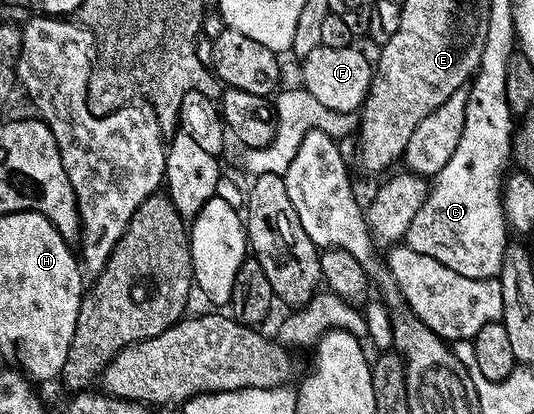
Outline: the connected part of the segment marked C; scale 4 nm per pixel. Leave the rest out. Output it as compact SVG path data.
M490 39L485 43L474 84L467 90L466 119L462 137L458 139L458 147L454 147L450 163L446 163L446 167L442 167L442 171L436 174L430 189L430 198L422 203L418 215L414 215L406 231L406 244L410 248L422 255L430 255L430 259L438 259L438 263L450 267L450 271L458 271L458 275L466 275L470 279L499 278L500 268L504 265L504 252L510 244L510 230L508 220L504 218L502 196L506 170L509 168L507 165L510 165L512 155L514 132L514 114L504 90L509 60L510 54L502 42Z

